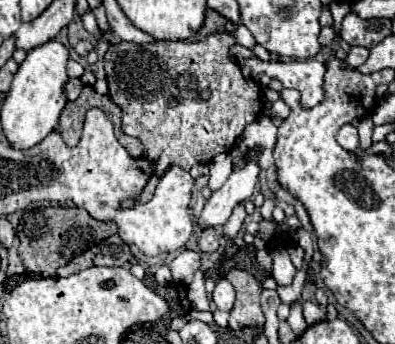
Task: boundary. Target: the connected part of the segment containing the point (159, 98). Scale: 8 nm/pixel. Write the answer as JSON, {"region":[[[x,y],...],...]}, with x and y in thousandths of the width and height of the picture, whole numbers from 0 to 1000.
{"region":[[[575,93],[534,99],[504,122],[387,122],[327,128],[296,122],[266,157],[266,209],[281,291],[311,320],[311,384],[362,413],[367,448],[392,471],[392,512],[413,512],[433,477],[478,494],[489,477],[524,477],[559,442],[585,442],[615,372],[651,349],[666,326],[661,256],[610,215],[595,174],[580,169],[580,140],[595,105]]]}

